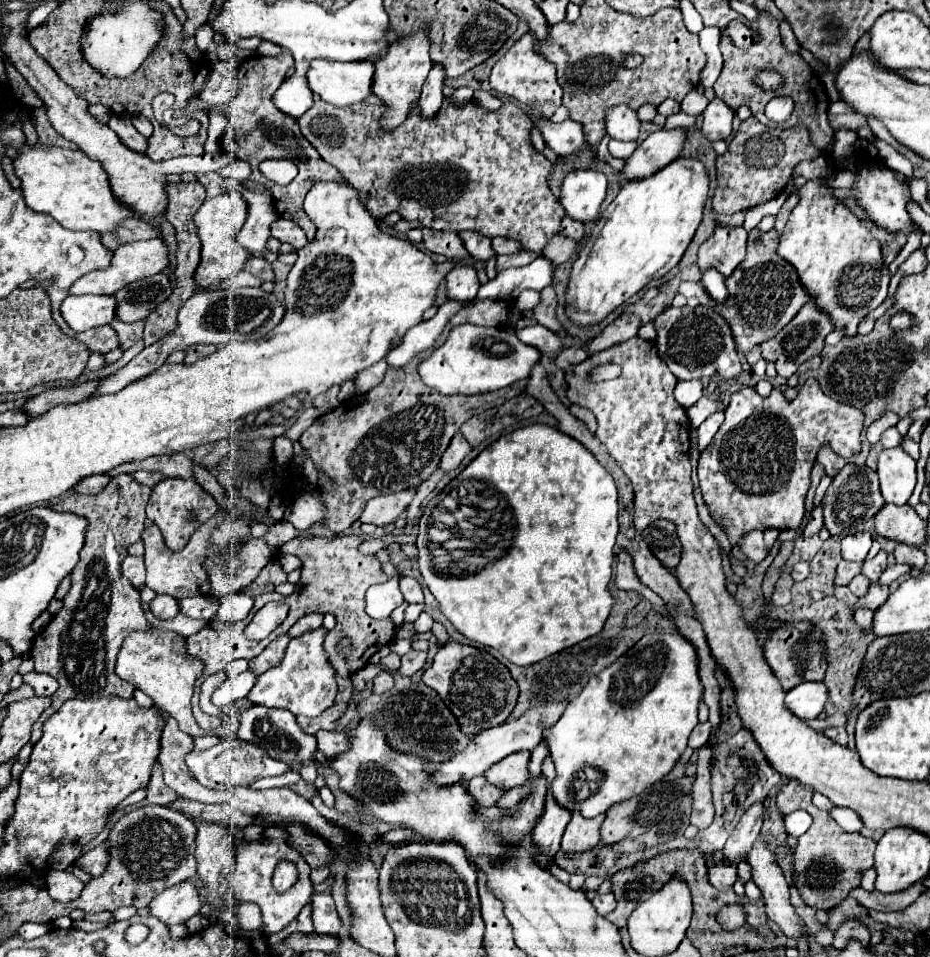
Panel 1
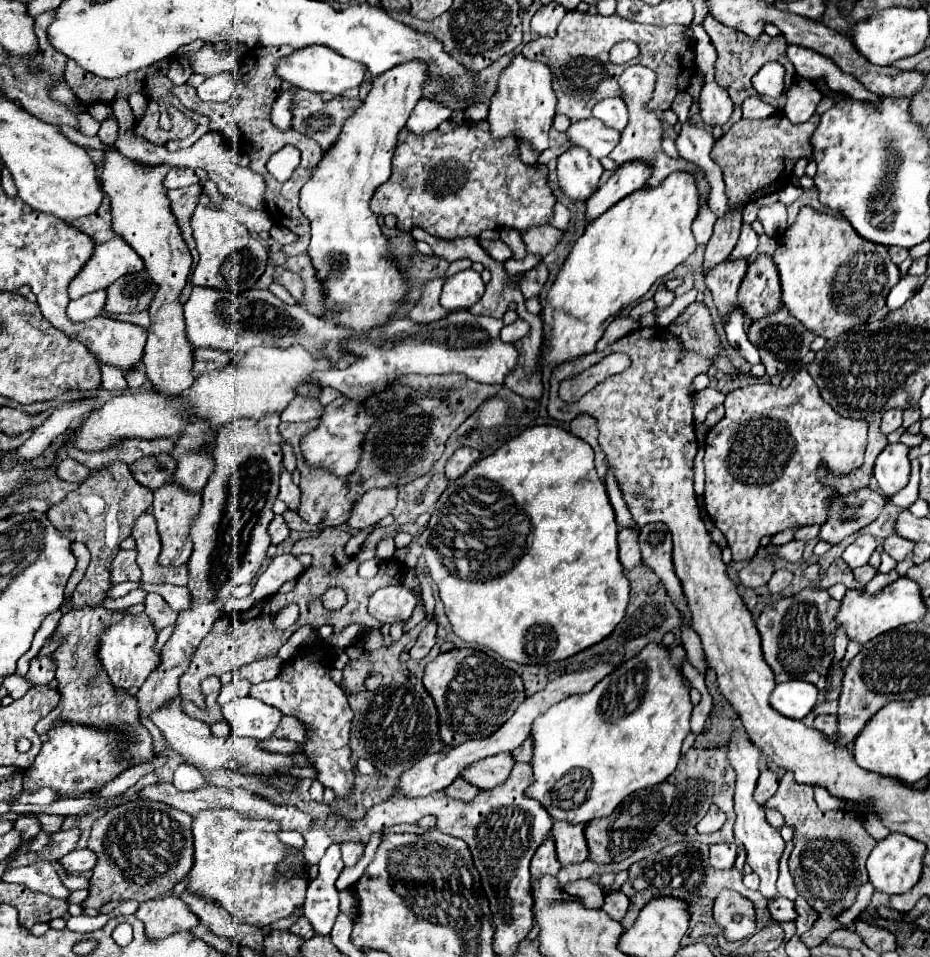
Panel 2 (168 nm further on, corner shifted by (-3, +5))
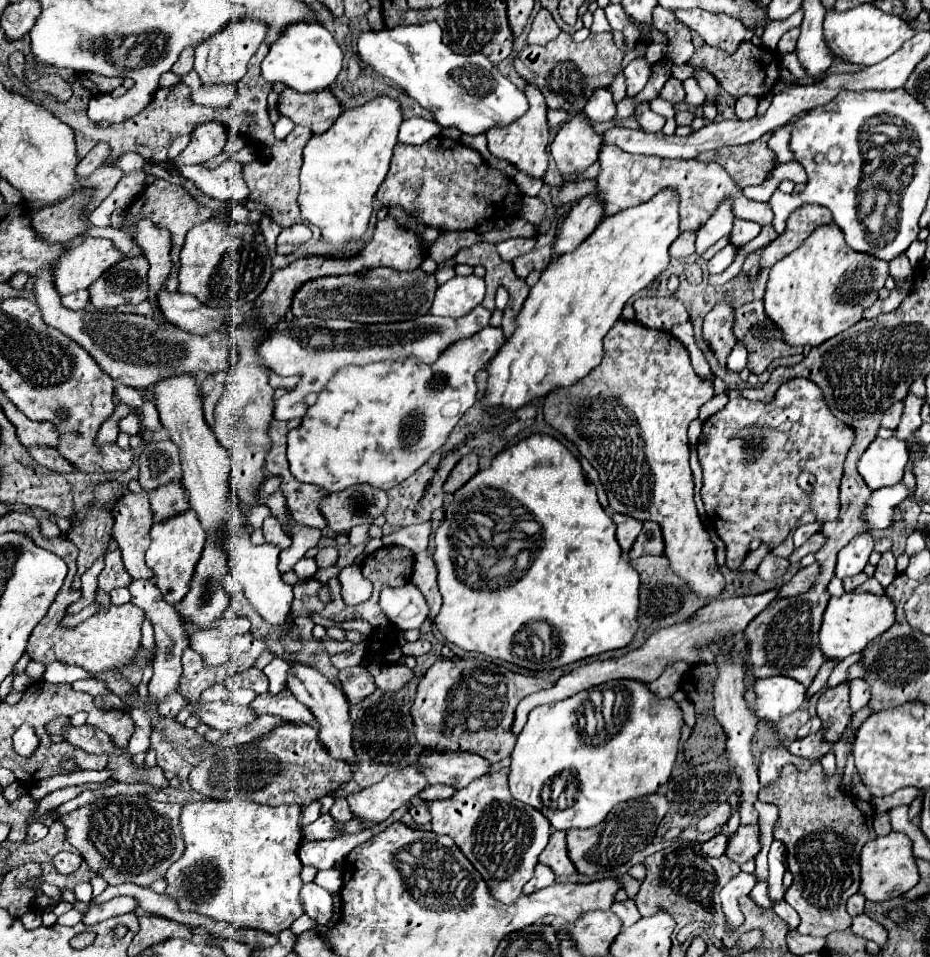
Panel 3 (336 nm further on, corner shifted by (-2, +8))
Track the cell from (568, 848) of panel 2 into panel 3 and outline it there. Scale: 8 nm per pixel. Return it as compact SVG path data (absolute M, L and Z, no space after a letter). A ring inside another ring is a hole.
M555 831L547 843L547 847L543 849L543 853L539 855L539 863L547 865L553 869L553 873L557 877L569 877L575 871L571 859L567 857L567 845L565 845L565 831Z

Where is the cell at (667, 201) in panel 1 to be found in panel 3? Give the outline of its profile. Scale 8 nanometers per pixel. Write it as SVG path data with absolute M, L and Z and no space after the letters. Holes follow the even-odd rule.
M665 189L647 203L605 217L603 221L601 217L603 207L599 205L595 193L577 201L575 207L567 213L555 241L555 255L561 257L551 261L549 267L541 273L541 279L531 287L529 297L519 311L519 319L515 319L513 335L505 339L499 353L487 363L489 377L481 399L485 411L491 411L493 407L517 411L531 403L531 399L545 397L559 387L569 387L581 381L593 367L601 363L603 337L619 319L621 309L629 297L647 287L661 271L667 269L671 259L669 245L679 237L679 197L673 191Z

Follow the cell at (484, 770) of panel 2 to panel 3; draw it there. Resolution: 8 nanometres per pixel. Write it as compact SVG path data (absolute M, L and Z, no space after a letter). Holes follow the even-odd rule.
M445 751L421 755L417 759L417 767L421 767L431 785L443 783L455 789L463 789L473 779L479 779L489 771L489 761L475 753Z

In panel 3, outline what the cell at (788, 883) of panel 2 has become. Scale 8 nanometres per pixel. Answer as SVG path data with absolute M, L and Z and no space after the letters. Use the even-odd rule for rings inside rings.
M780 901L773 906L773 910L785 920L790 930L796 929L800 923L798 913L785 901Z

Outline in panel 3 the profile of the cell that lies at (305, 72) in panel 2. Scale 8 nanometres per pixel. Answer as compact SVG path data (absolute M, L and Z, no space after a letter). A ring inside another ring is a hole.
M293 23L271 43L269 53L261 61L261 77L269 83L281 81L291 89L311 93L327 89L339 75L341 63L343 51L325 27L321 27L319 23Z

